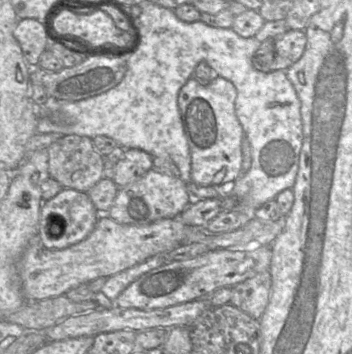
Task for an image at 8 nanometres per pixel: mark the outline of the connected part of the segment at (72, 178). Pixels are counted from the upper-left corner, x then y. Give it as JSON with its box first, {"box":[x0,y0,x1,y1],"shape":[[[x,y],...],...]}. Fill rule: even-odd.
{"box":[48,135,104,192],"shape":[[[64,135],[48,148],[50,178],[58,181],[63,189],[88,192],[103,179],[104,157],[96,150],[93,140],[86,136]]]}

